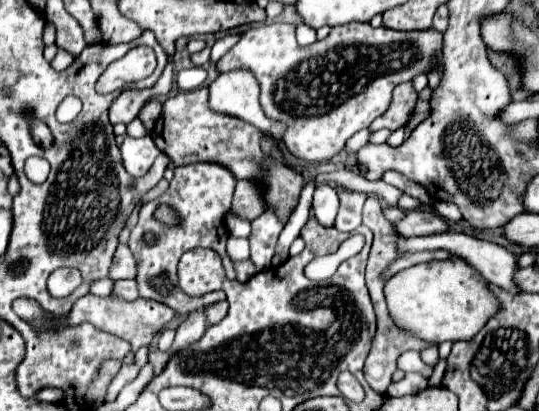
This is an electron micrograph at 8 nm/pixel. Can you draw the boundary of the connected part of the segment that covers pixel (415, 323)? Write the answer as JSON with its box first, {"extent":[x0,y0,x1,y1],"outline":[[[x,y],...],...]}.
{"extent":[385,256,501,344],"outline":[[[459,256],[431,260],[397,272],[385,284],[385,298],[391,316],[401,328],[435,344],[471,338],[487,324],[487,318],[493,318],[501,310],[501,302],[489,290],[489,282]]]}

